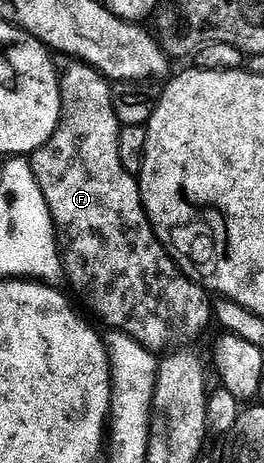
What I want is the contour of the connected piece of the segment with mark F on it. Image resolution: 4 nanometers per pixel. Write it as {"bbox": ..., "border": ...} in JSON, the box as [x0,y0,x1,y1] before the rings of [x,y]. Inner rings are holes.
{"bbox":[29,61,212,353],"border":[[[70,61],[67,62],[67,67],[64,66],[61,68],[60,71],[60,78],[58,80],[58,84],[60,85],[60,93],[62,94],[62,116],[60,117],[60,121],[56,125],[56,133],[52,133],[52,137],[48,142],[45,143],[42,148],[38,151],[34,152],[33,155],[29,156],[30,160],[30,168],[34,171],[34,176],[36,177],[36,181],[40,185],[40,193],[44,193],[44,201],[48,205],[48,209],[50,210],[50,215],[54,219],[54,225],[57,231],[58,236],[58,245],[62,252],[62,270],[64,272],[64,279],[65,282],[70,282],[70,287],[72,290],[75,291],[76,294],[82,298],[82,303],[84,306],[87,307],[88,310],[91,311],[92,314],[95,315],[96,318],[99,319],[97,322],[99,324],[107,323],[106,327],[109,328],[111,331],[122,331],[124,334],[127,334],[128,337],[134,338],[141,346],[144,346],[153,353],[166,353],[169,352],[171,349],[177,348],[174,347],[177,343],[186,343],[189,339],[198,339],[201,337],[202,334],[206,331],[206,326],[209,323],[212,323],[212,299],[209,294],[201,287],[200,284],[194,282],[193,279],[189,279],[181,269],[179,269],[177,263],[174,262],[174,259],[171,255],[166,251],[166,246],[158,240],[156,237],[156,233],[154,232],[154,227],[150,223],[150,218],[146,216],[146,210],[144,209],[144,205],[142,204],[142,190],[138,188],[138,179],[135,176],[129,175],[124,168],[120,165],[120,149],[118,148],[118,132],[120,130],[120,124],[118,118],[116,117],[116,109],[114,108],[114,97],[115,92],[113,90],[110,91],[110,83],[111,80],[107,78],[107,76],[101,75],[101,73],[96,70],[95,67],[89,67],[87,63],[81,61]]]}

